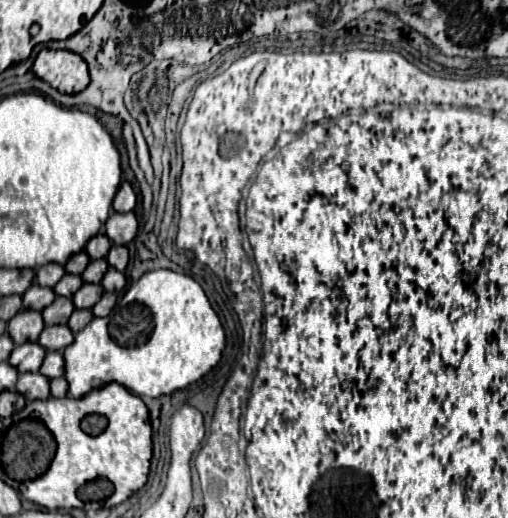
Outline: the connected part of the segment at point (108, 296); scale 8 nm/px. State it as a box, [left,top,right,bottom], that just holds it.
[91,293,117,317]

